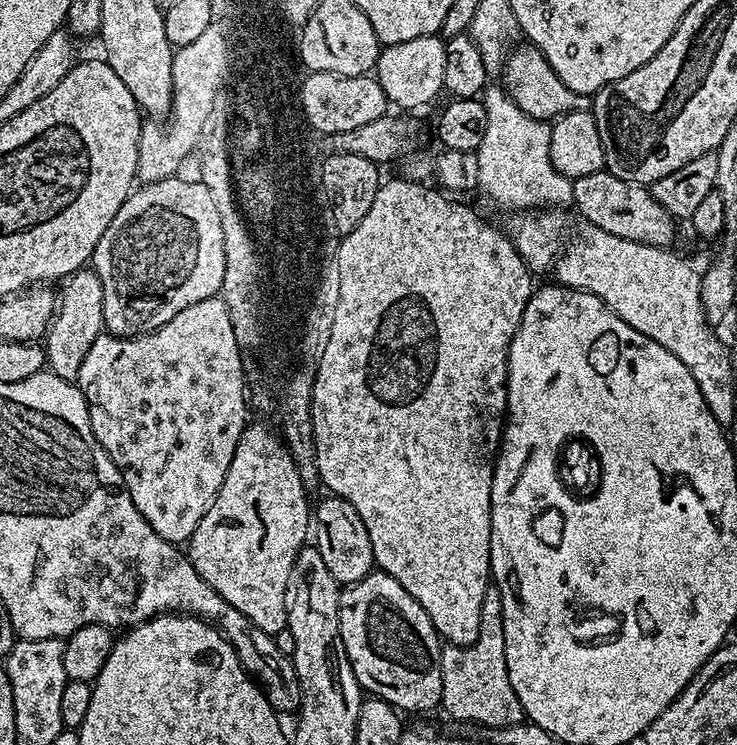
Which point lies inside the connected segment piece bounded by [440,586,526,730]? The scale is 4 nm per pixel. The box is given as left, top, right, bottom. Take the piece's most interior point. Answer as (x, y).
(476, 688)

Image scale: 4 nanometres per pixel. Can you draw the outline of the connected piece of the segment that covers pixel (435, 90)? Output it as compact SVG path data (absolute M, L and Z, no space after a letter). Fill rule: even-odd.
M439 35L410 38L410 42L398 42L381 47L380 57L376 59L374 75L386 94L389 105L400 108L420 108L428 104L436 95L444 92L442 73L446 67L445 41Z

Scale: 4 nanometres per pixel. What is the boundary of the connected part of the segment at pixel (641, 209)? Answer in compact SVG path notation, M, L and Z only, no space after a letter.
M607 170L585 174L583 178L572 181L573 209L580 211L580 220L593 224L606 234L626 238L630 242L642 242L646 246L671 249L676 236L678 220L667 212L666 207L652 197L645 185L626 182Z

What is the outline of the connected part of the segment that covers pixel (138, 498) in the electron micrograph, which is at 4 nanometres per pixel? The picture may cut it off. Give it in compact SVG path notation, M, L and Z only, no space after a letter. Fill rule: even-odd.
M219 298L194 302L194 306L186 306L182 314L174 314L166 326L148 333L147 336L113 336L102 334L90 346L90 354L86 354L86 362L82 362L78 387L88 403L88 417L90 426L94 430L94 438L106 450L106 454L114 462L114 466L122 474L124 488L130 494L134 506L138 506L138 514L146 522L150 522L150 530L158 534L158 538L166 538L166 542L180 546L191 540L194 530L198 530L198 522L210 510L218 490L222 486L222 478L226 478L226 470L230 470L230 458L234 458L234 450L238 446L238 438L244 432L248 416L248 404L244 401L244 388L246 381L242 370L242 358L238 350L238 342L234 334L232 319L228 307Z

